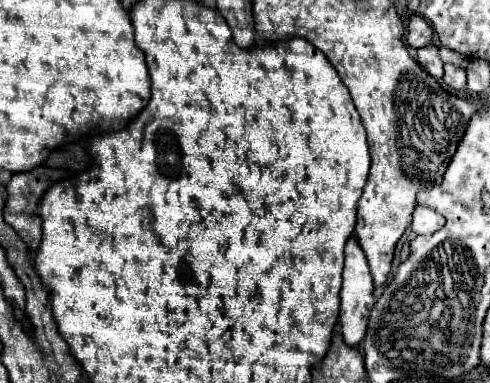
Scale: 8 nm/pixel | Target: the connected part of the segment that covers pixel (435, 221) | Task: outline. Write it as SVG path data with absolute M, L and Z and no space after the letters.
M417 206L413 212L413 222L411 222L411 230L415 234L433 234L437 232L441 226L445 224L445 218L425 206Z

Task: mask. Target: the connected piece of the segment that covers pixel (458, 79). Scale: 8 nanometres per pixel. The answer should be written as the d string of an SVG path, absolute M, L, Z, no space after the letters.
M445 64L445 76L443 76L443 82L445 82L449 88L463 90L463 88L467 86L465 70L463 70L463 68L457 68L457 66L453 66L453 64Z

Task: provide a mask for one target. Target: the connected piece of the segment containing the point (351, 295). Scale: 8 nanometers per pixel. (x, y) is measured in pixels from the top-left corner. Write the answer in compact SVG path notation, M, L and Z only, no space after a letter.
M351 236L345 246L345 270L343 270L343 288L341 288L341 314L339 314L341 334L349 346L359 346L361 340L365 338L367 320L369 320L373 306L375 306L375 284L373 284L373 276L369 270L369 262L357 238Z

